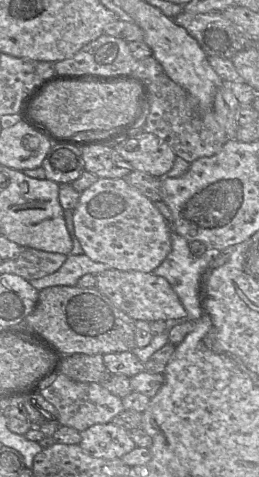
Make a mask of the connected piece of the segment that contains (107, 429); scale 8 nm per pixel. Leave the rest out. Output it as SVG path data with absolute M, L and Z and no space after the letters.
M113 422L94 424L80 434L80 447L91 456L105 460L122 458L137 447L130 431Z

